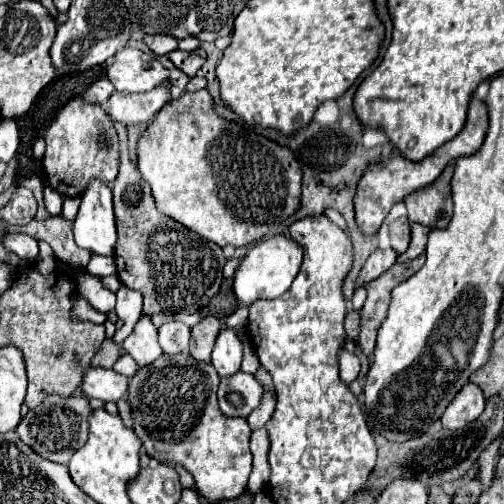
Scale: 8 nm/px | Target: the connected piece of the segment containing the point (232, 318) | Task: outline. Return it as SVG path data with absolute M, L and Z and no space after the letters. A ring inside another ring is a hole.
M240 306L234 314L230 314L230 316L226 318L226 326L230 326L230 328L236 330L236 328L244 326L246 320L248 320L248 308L246 308L246 306Z

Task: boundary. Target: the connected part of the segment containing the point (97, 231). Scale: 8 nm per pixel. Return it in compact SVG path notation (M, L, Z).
M92 180L80 196L80 210L74 220L74 240L90 254L112 256L116 236L112 186Z

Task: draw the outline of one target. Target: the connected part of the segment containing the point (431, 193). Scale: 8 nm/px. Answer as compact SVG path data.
M448 164L432 186L426 186L404 198L410 222L418 222L432 230L442 230L452 218L452 174L454 166Z

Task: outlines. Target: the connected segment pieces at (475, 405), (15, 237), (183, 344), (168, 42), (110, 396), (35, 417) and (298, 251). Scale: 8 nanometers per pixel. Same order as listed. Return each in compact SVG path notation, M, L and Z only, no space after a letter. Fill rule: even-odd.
M470 382L456 394L452 404L448 404L448 408L444 410L444 416L440 420L442 420L444 428L460 430L484 412L484 404L486 404L484 394L480 392L480 388L476 384Z
M6 234L4 246L26 260L34 260L38 256L38 242L28 234Z
M166 322L158 328L158 338L160 338L160 346L164 350L164 354L172 356L172 354L186 354L188 352L188 344L190 344L190 328L182 322Z
M154 34L154 36L144 36L144 42L148 44L148 48L156 54L170 54L172 50L178 48L178 40L174 36L164 36L164 34Z
M86 368L82 372L82 392L88 398L100 398L104 402L118 402L126 396L128 378L116 374L114 370L106 368Z
M46 396L38 408L28 410L28 414L20 420L16 434L38 456L44 456L52 462L68 464L76 448L82 448L88 440L88 416L92 416L92 412L94 410L84 396Z
M276 234L264 242L258 242L256 246L252 246L246 256L242 258L240 266L236 268L236 276L234 276L234 294L242 304L252 304L254 300L260 298L278 298L282 296L292 280L296 278L300 264L302 264L302 248L294 242L288 240L288 236L284 234Z

